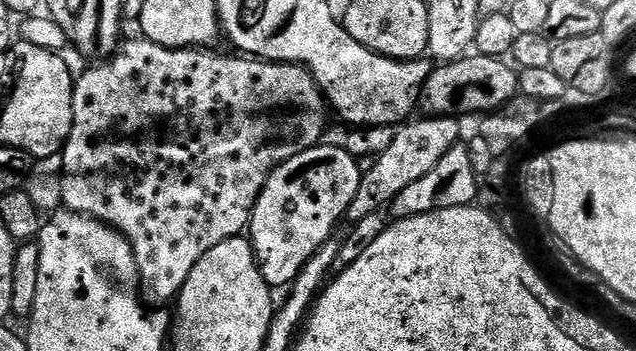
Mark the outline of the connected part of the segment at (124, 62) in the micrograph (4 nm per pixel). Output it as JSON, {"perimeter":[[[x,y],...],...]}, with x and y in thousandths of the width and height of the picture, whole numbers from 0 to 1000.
{"perimeter":[[[212,103],[206,120],[193,117],[165,171],[148,182],[156,188],[132,202],[129,214],[124,208],[116,236],[113,376],[96,436],[97,584],[115,610],[165,632],[204,689],[217,766],[220,835],[228,869],[236,877],[261,877],[266,860],[269,869],[289,821],[296,786],[302,786],[302,764],[308,764],[308,752],[314,752],[314,741],[321,741],[321,729],[327,729],[340,695],[352,695],[352,684],[376,675],[392,647],[393,607],[399,601],[421,501],[436,473],[508,402],[506,368],[513,359],[516,293],[481,191],[458,177],[415,177],[392,160],[360,165],[355,154],[336,148],[330,137],[272,142],[239,125],[239,114],[231,108]]]}

